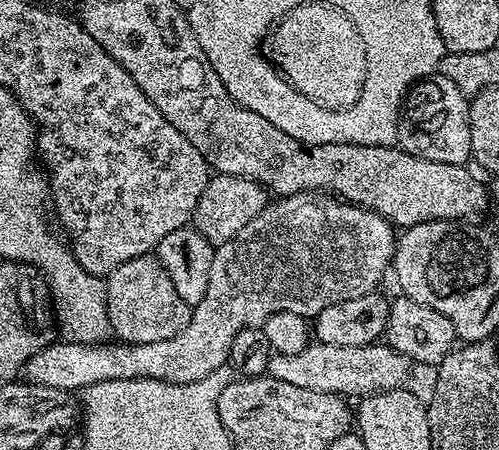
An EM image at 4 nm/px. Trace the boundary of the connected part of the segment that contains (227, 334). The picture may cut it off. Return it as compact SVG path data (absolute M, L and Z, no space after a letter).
M295 193L281 197L254 215L234 239L213 248L206 295L202 295L193 308L190 323L186 323L174 339L137 345L87 345L60 339L40 349L24 364L23 380L30 385L82 391L94 383L106 383L110 379L158 379L179 385L206 379L206 375L218 371L218 367L229 364L230 343L234 343L238 331L263 326L264 321L278 311L294 311L294 315L314 319L326 311L326 307L334 307L334 303L346 303L346 299L358 299L373 292L384 272L393 268L397 240L398 233L391 221L361 205L347 204L326 193Z

